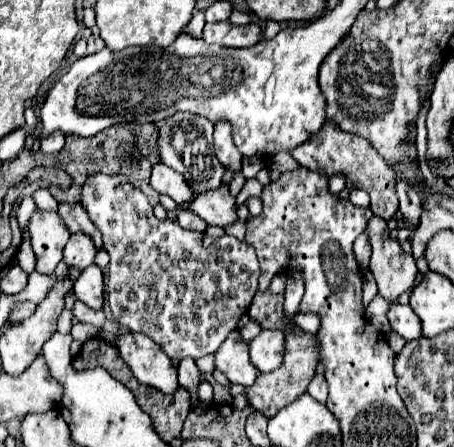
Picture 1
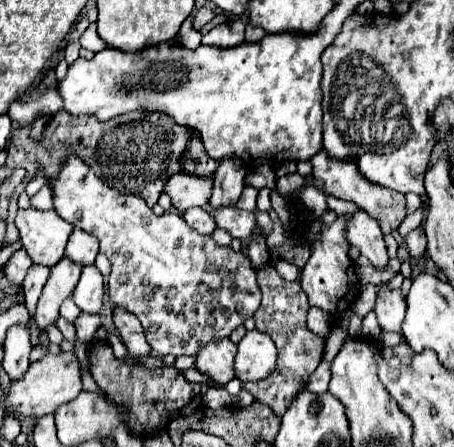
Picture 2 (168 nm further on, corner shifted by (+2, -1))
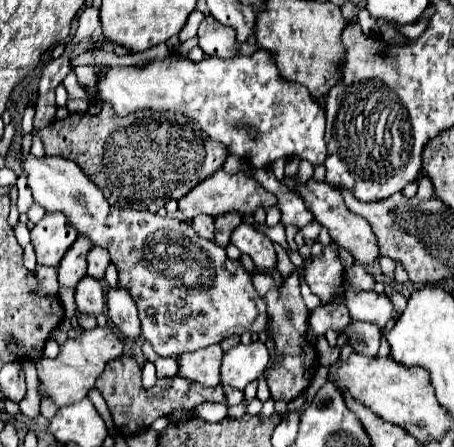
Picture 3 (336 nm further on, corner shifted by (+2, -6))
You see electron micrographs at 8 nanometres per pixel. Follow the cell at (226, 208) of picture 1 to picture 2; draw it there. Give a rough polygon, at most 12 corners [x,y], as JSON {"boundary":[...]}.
{"boundary":[[237,207],[211,209],[217,227],[233,239],[249,241],[255,213]]}

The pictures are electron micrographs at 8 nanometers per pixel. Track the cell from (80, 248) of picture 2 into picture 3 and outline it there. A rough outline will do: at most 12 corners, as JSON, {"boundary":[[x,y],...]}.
{"boundary":[[93,246],[87,254],[87,274],[101,280],[109,266],[107,250]]}

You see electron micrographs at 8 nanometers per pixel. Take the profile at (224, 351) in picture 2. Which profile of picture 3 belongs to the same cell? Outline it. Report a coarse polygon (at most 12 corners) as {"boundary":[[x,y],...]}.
{"boundary":[[219,344],[183,354],[179,376],[221,384]]}

